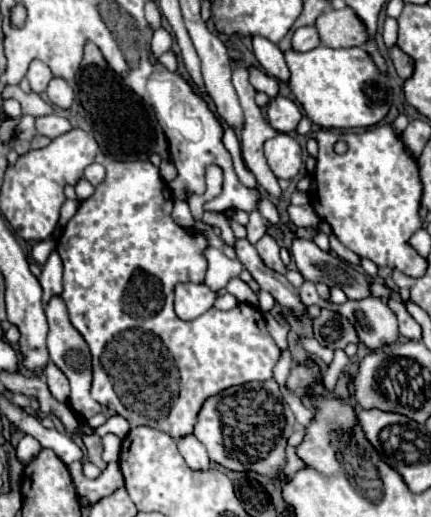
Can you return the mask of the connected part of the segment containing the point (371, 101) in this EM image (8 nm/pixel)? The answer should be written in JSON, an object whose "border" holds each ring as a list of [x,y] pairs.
{"border":[[[317,46],[309,52],[285,52],[291,70],[289,88],[307,118],[321,128],[369,128],[381,122],[393,104],[395,74],[379,72],[365,48]]]}

